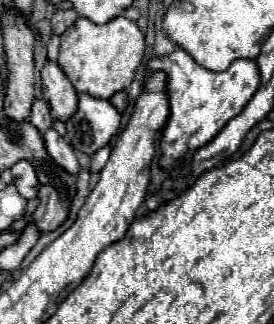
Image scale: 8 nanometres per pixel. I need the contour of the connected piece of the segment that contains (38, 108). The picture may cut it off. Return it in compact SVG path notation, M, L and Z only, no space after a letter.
M33 101L29 121L31 121L41 133L45 133L45 131L53 125L53 117L51 117L51 111L49 111L49 107L47 107L45 101Z

